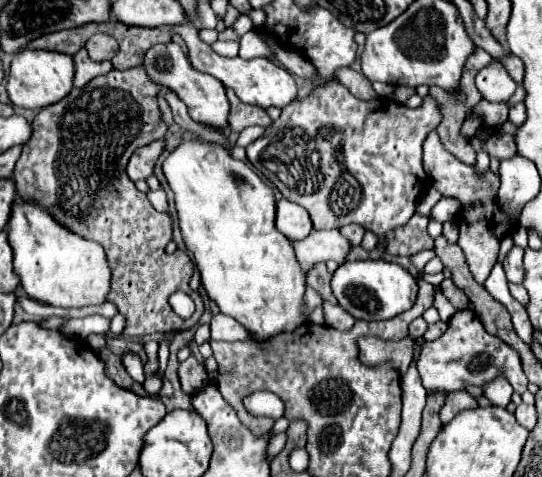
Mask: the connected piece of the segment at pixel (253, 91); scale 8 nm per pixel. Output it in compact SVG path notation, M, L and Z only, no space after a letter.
M178 24L174 26L176 34L182 34L186 46L188 46L188 56L190 62L196 70L206 72L214 78L218 78L226 88L232 88L236 92L236 96L246 102L246 104L254 104L260 108L268 108L268 106L286 106L296 98L296 82L292 78L290 72L286 72L282 66L278 66L276 62L268 60L268 58L252 58L252 60L244 60L240 56L236 58L226 58L216 54L206 42L200 40L198 30L188 26L188 24Z

